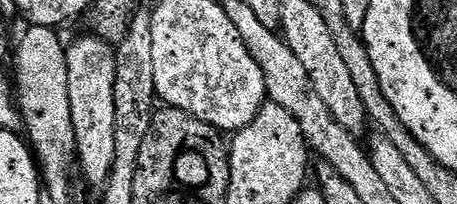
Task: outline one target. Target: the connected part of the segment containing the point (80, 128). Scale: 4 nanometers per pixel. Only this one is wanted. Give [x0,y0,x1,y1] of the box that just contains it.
[66,36,117,183]

